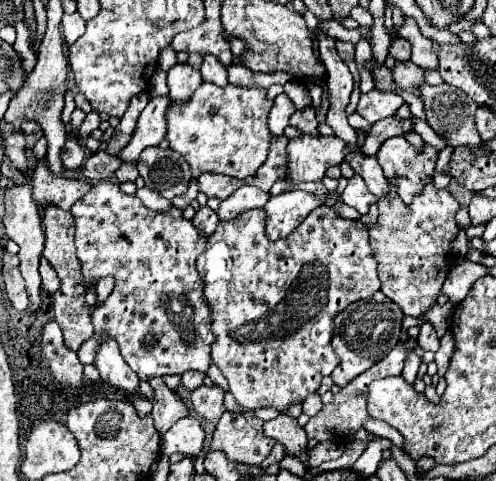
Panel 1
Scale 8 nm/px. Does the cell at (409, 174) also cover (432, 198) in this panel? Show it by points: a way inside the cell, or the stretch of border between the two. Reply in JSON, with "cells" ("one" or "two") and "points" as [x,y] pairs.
{"cells":"two","points":[[391,185],[396,185],[400,200],[403,200],[404,204],[410,205],[416,196],[424,193],[426,186],[433,183]]}

